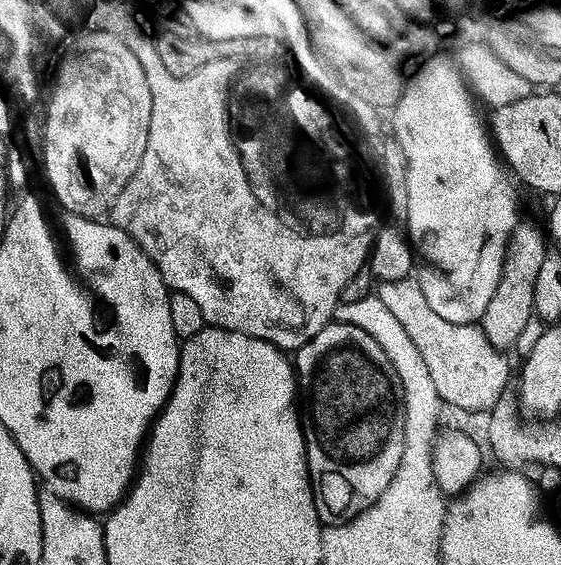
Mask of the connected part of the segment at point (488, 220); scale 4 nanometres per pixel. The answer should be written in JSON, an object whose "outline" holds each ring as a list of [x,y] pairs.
{"outline":[[[431,62],[404,85],[399,103],[393,108],[397,145],[403,150],[407,170],[406,235],[414,257],[423,261],[417,266],[419,294],[443,320],[463,325],[482,319],[501,276],[507,241],[521,220],[516,183],[505,169],[475,102],[476,95],[456,63]]]}

